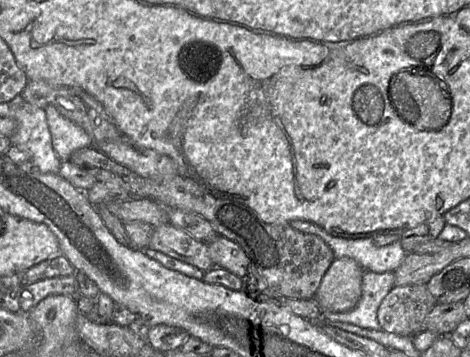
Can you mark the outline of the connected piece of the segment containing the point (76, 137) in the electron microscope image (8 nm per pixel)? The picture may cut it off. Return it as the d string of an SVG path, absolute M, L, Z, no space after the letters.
M55 107L44 108L53 149L62 162L69 161L73 152L94 146L93 139L80 126L64 117Z

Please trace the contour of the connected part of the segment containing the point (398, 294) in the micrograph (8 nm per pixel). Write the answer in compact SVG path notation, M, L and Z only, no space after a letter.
M424 284L394 286L378 308L378 322L383 331L400 336L414 336L422 330L426 316L436 304L435 298Z

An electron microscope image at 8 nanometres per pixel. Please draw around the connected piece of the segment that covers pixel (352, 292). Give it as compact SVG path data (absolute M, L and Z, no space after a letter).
M351 258L335 259L315 294L319 307L332 312L353 309L361 297L363 272L362 267Z

